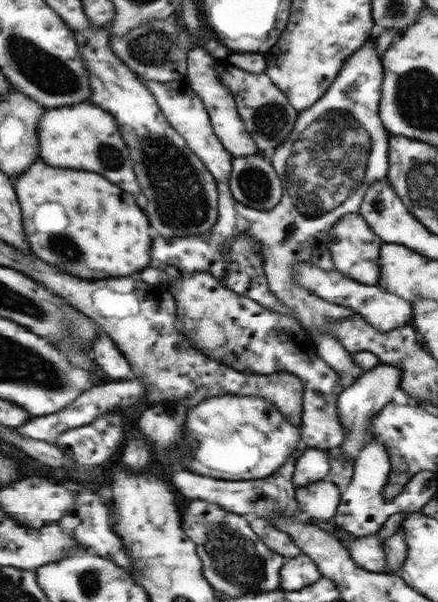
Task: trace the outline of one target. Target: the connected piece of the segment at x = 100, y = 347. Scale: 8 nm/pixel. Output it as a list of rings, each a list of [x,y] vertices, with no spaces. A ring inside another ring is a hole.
[[[106,334],[93,340],[93,353],[100,377],[106,381],[123,381],[132,377],[132,368],[116,344]]]

